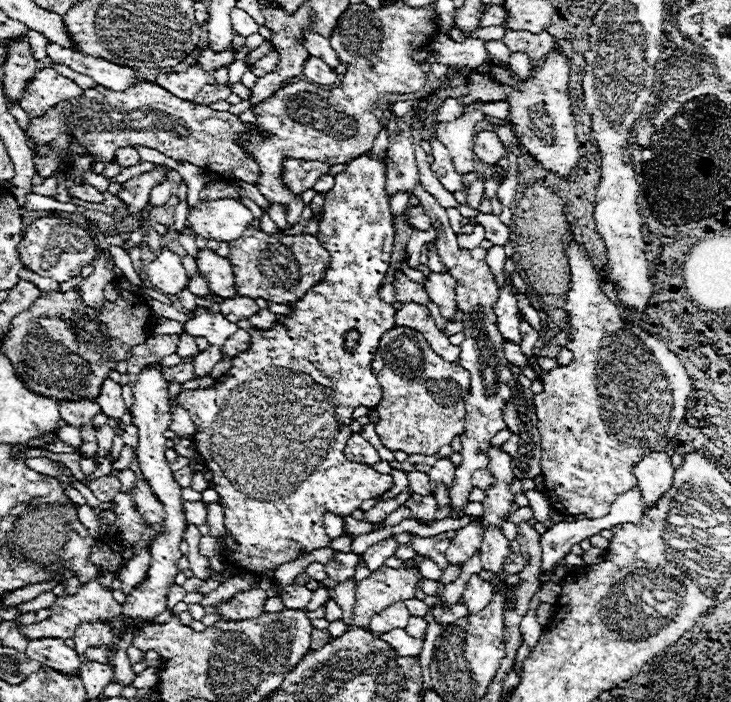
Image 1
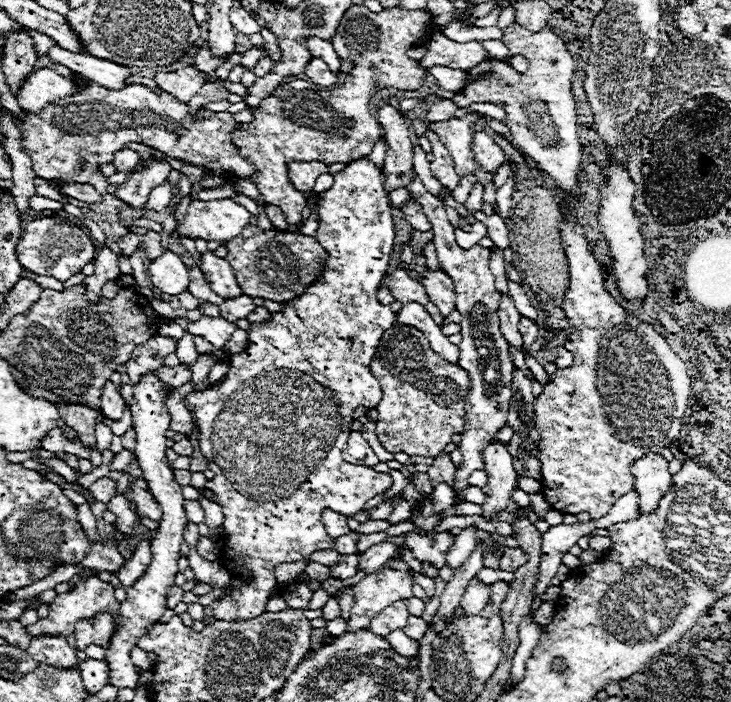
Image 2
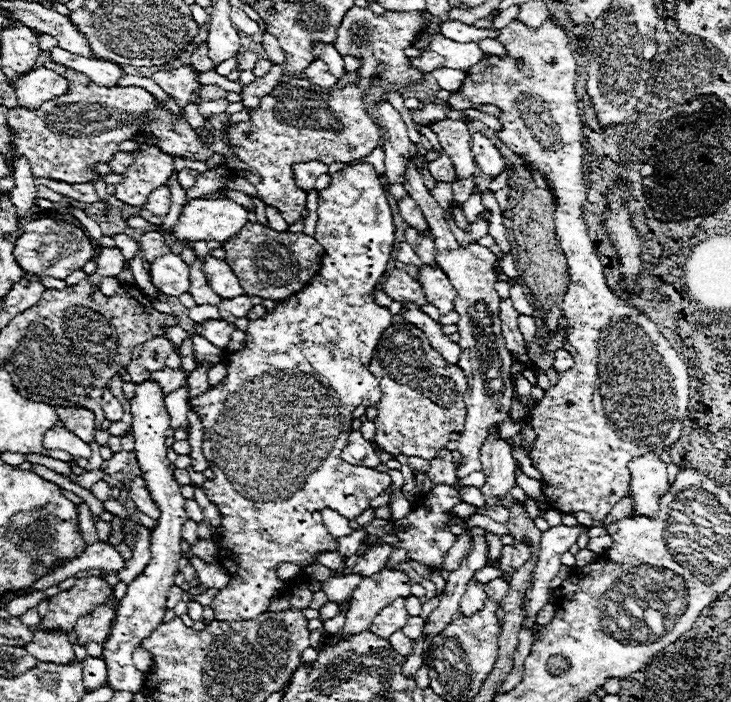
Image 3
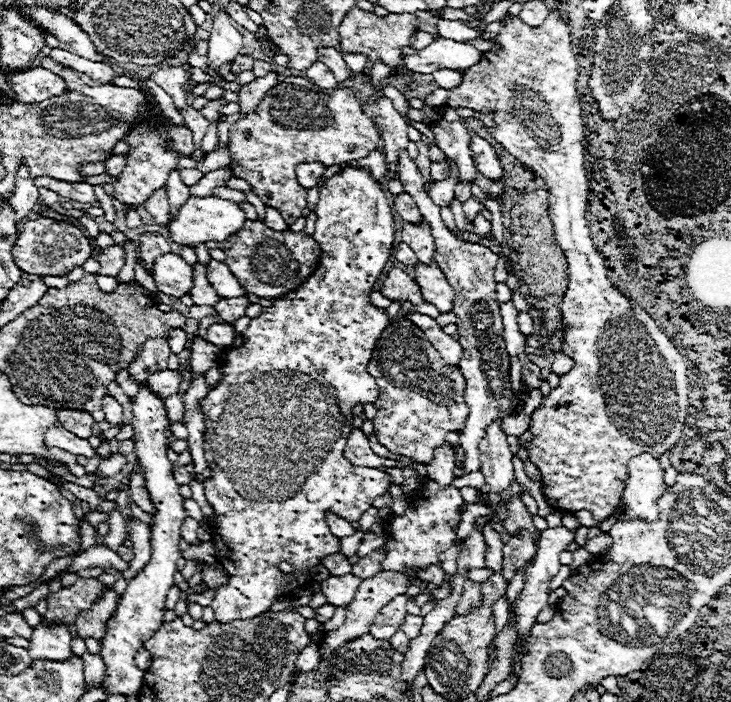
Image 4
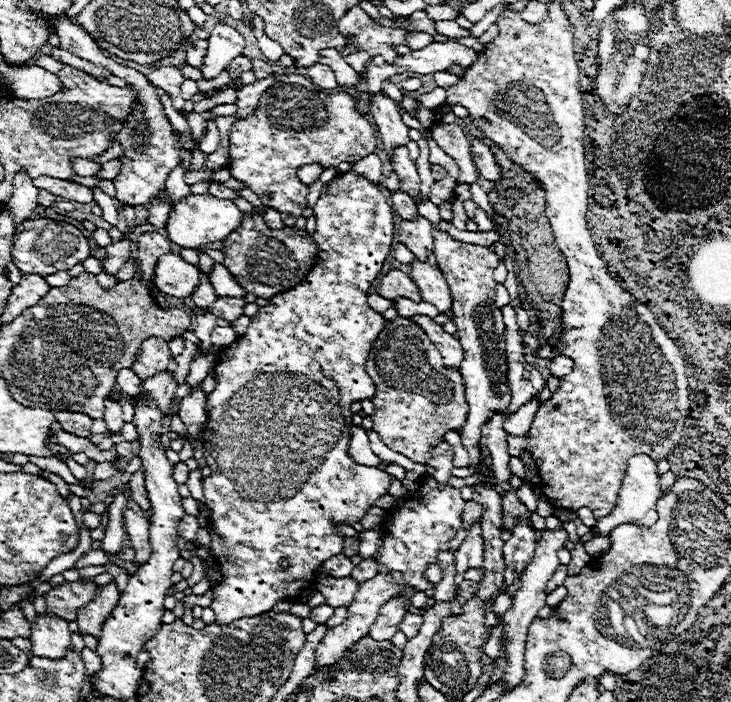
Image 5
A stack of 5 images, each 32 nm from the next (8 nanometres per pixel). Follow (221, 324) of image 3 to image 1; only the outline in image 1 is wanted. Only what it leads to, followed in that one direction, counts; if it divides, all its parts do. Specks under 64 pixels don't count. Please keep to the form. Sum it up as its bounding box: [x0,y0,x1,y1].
[184,306,239,346]

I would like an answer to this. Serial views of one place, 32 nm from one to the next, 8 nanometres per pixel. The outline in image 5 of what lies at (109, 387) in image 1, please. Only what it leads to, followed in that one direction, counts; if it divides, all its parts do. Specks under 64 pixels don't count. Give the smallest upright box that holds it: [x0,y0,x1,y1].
[102,400,124,434]

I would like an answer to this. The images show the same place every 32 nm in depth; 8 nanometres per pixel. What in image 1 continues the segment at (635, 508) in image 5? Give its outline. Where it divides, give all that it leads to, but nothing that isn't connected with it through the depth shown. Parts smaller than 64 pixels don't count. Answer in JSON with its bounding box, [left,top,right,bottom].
[632,452,674,510]

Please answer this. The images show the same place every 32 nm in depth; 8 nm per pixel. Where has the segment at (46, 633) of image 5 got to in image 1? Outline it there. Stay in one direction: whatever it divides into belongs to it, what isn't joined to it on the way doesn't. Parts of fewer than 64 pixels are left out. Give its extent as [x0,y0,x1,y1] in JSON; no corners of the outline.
[26,638,80,674]

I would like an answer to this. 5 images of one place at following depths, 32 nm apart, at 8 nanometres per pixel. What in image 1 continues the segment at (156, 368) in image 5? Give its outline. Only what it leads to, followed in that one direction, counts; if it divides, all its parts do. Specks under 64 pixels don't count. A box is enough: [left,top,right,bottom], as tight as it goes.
[126,334,180,384]

